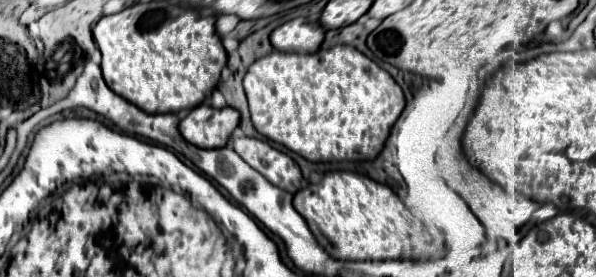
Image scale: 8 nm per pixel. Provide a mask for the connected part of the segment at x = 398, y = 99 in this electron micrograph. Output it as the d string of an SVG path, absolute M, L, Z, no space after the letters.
M336 45L314 55L272 51L250 65L244 91L256 131L314 163L374 159L404 109L404 93L392 75L350 45Z

